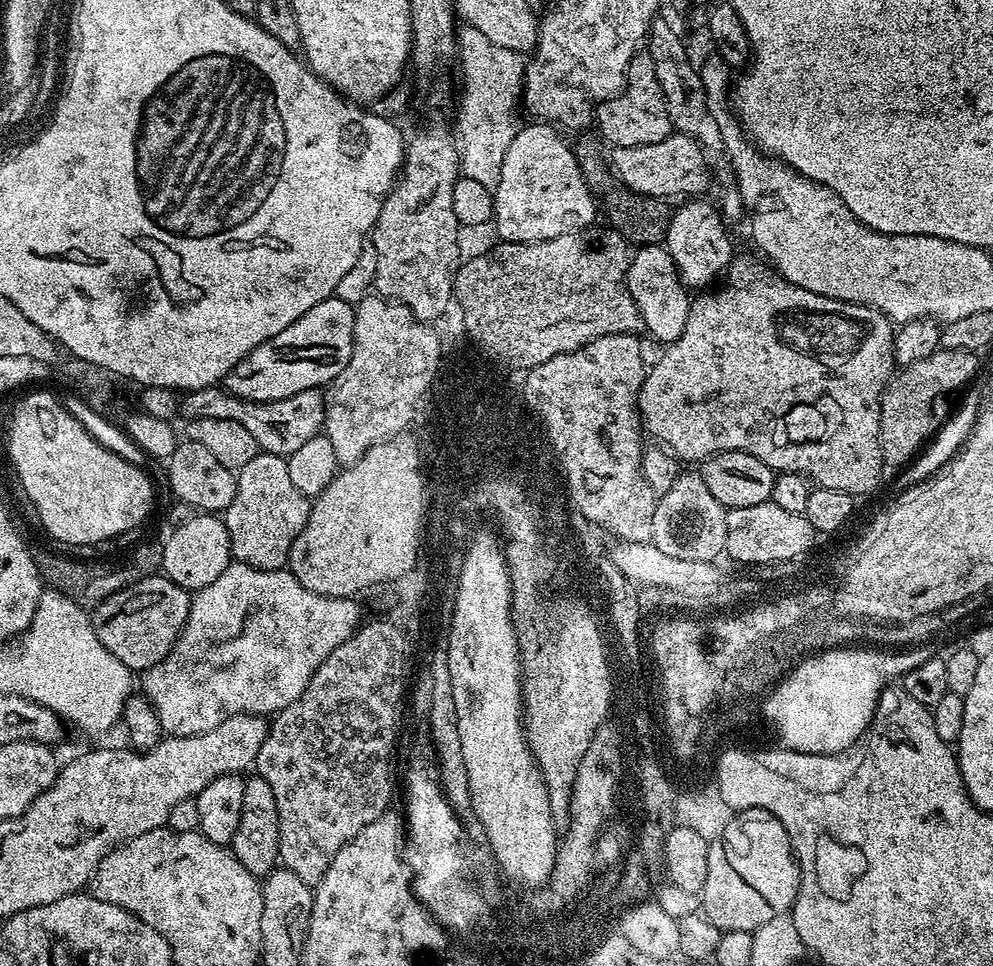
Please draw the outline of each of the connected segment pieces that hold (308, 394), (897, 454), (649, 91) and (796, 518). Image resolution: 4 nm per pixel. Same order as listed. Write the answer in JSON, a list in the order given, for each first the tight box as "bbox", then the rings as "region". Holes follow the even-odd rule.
[{"bbox":[180,387,326,458],"region":[[[223,387],[199,388],[183,393],[180,412],[185,421],[198,418],[227,418],[229,422],[239,422],[254,437],[257,449],[275,456],[287,458],[299,450],[310,438],[321,435],[326,415],[326,396],[323,391],[311,388],[302,394],[294,394],[285,400],[275,400],[256,404],[253,400],[243,400],[225,392]]]},{"bbox":[880,352,977,470],"region":[[[976,352],[970,356],[941,353],[924,363],[903,365],[893,375],[880,399],[880,445],[882,458],[889,469],[900,470],[912,464],[917,453],[928,444],[949,417],[948,392],[955,388],[963,389],[972,380],[970,378],[975,374],[977,364]]]},{"bbox":[594,50,674,148],"region":[[[641,50],[636,53],[628,67],[623,92],[599,105],[594,120],[597,125],[600,123],[599,135],[609,145],[617,148],[646,146],[650,142],[662,142],[662,138],[672,135],[674,129],[670,122],[670,114],[666,110],[666,98],[662,94],[662,86],[658,86],[654,58],[650,58],[647,51]]]},{"bbox":[724,500,818,560],"region":[[[771,500],[758,506],[730,508],[727,509],[727,514],[724,551],[733,557],[740,556],[740,559],[745,560],[784,559],[785,556],[792,556],[797,552],[813,551],[818,540],[814,527],[803,512],[782,510],[782,506]],[[748,544],[752,544],[752,548]]]}]

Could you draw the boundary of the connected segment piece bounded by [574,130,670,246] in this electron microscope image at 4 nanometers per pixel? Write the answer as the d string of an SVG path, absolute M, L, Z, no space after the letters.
M588 130L579 133L580 141L575 141L574 151L578 166L582 170L582 178L592 191L593 197L598 201L599 207L602 209L602 216L608 219L605 221L633 245L663 245L668 238L669 201L654 196L643 196L627 188L612 172L612 166L608 162L606 148L601 137L596 134L591 136L590 133L591 131Z

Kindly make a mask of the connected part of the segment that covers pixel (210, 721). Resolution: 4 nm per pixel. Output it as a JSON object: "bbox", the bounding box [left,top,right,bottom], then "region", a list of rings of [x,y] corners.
{"bbox":[143,563,338,736],"region":[[[231,563],[210,586],[192,596],[192,605],[176,644],[153,668],[143,673],[143,695],[158,714],[161,733],[193,736],[214,730],[228,716],[263,716],[281,712],[310,686],[310,678],[338,647],[336,640],[336,596],[306,590],[294,574],[284,568],[258,570]]]}

